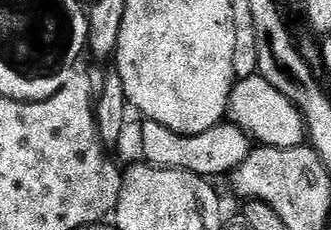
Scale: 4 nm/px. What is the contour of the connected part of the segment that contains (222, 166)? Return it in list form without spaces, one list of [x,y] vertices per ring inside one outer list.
[[[145,120],[140,131],[143,158],[156,167],[174,168],[196,173],[202,178],[233,174],[247,160],[252,150],[252,140],[243,130],[229,121],[223,121],[204,133],[182,135],[159,122]]]

